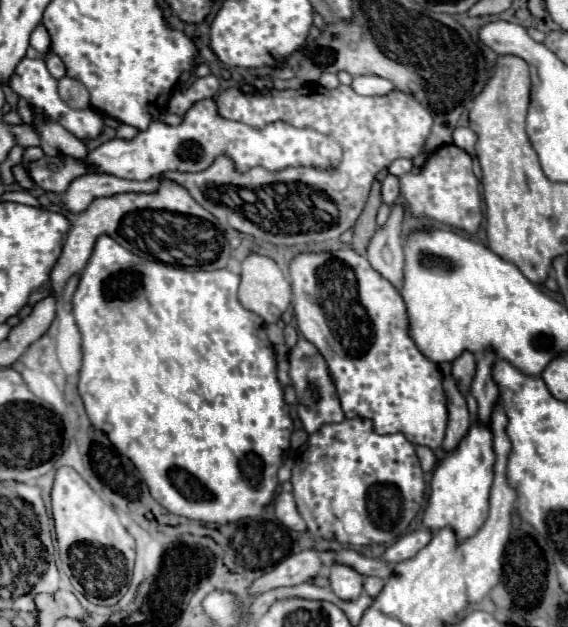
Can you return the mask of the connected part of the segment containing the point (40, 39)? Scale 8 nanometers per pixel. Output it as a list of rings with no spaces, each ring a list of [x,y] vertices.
[[[40,24],[40,26],[36,26],[36,30],[34,30],[34,34],[30,36],[30,44],[38,50],[38,52],[42,52],[42,54],[48,54],[48,46],[50,46],[50,36],[46,34],[46,28]]]

